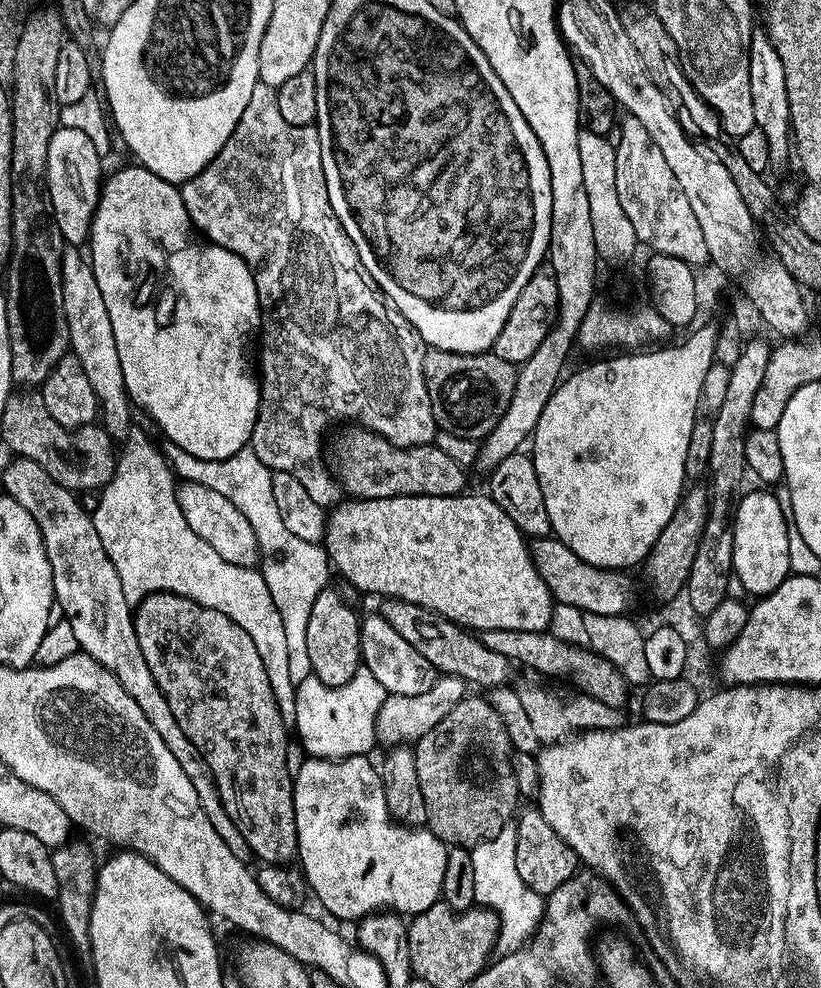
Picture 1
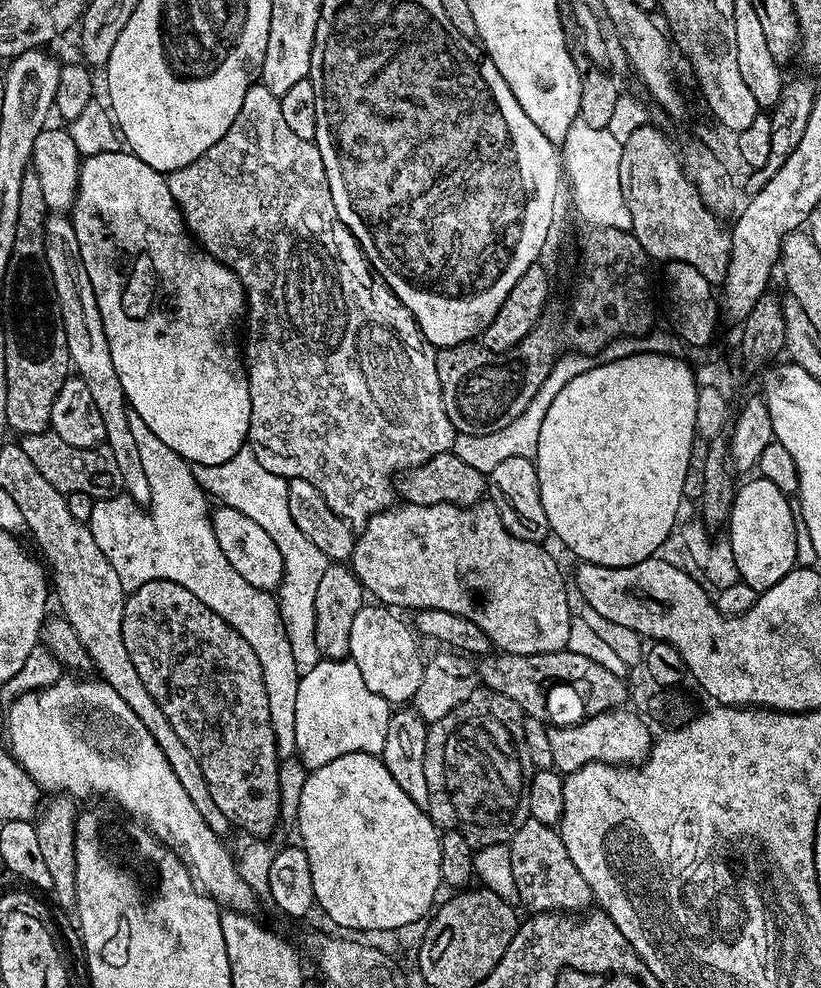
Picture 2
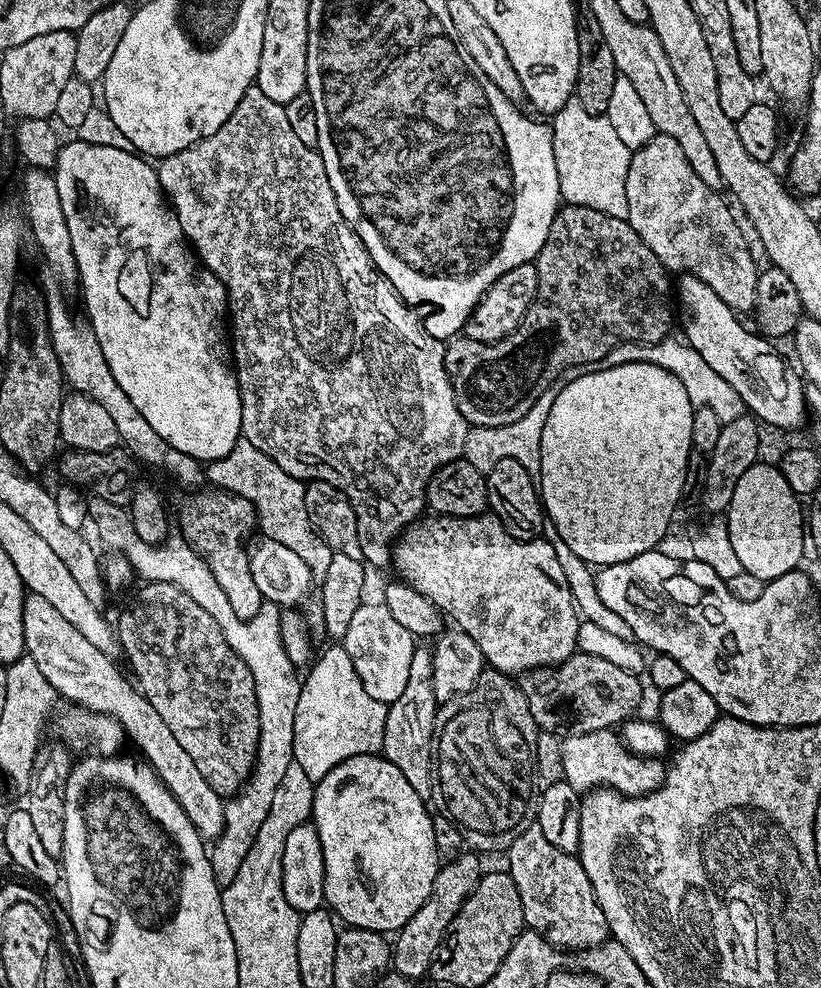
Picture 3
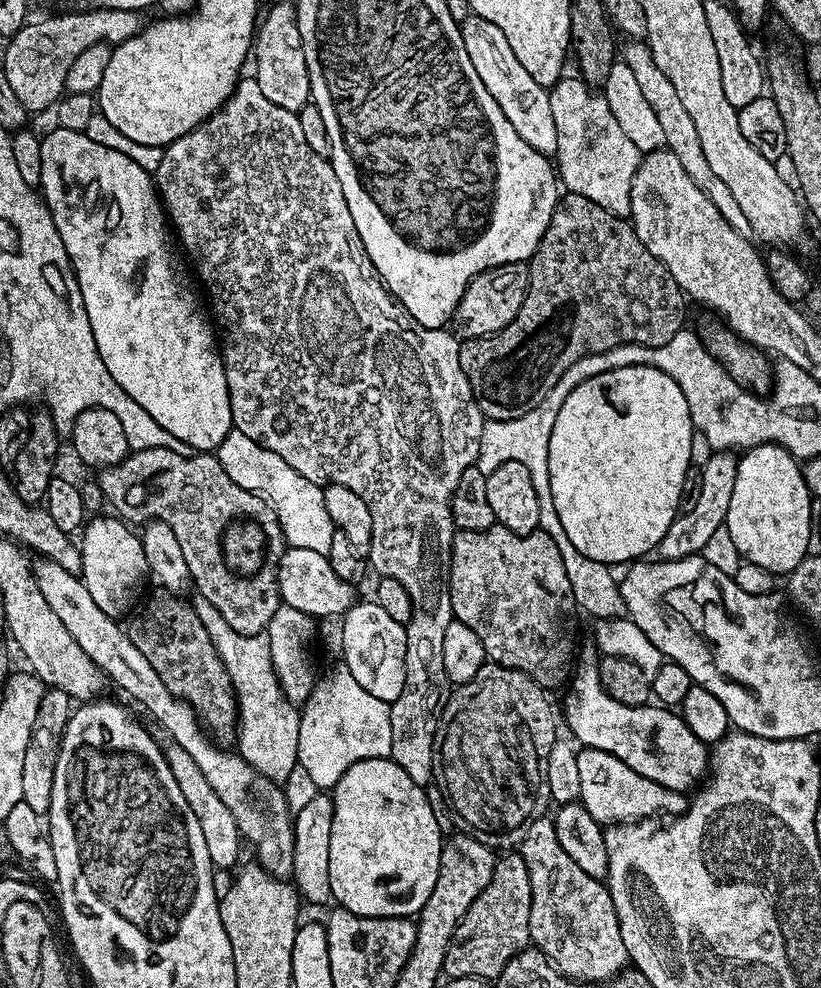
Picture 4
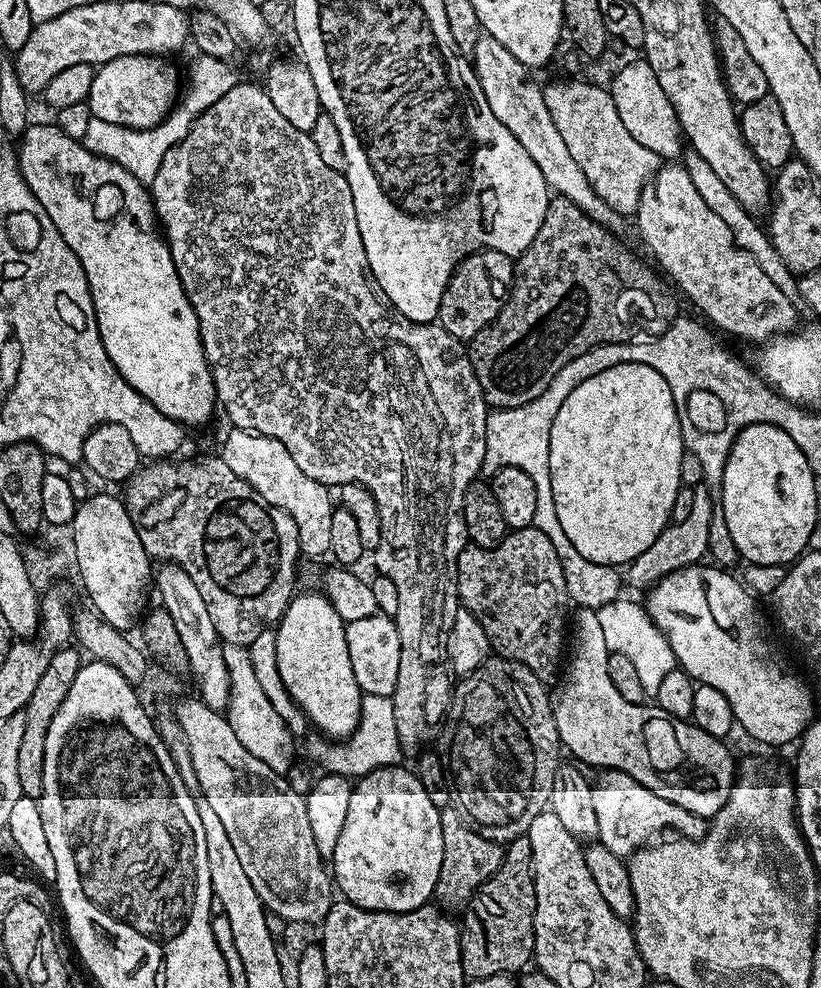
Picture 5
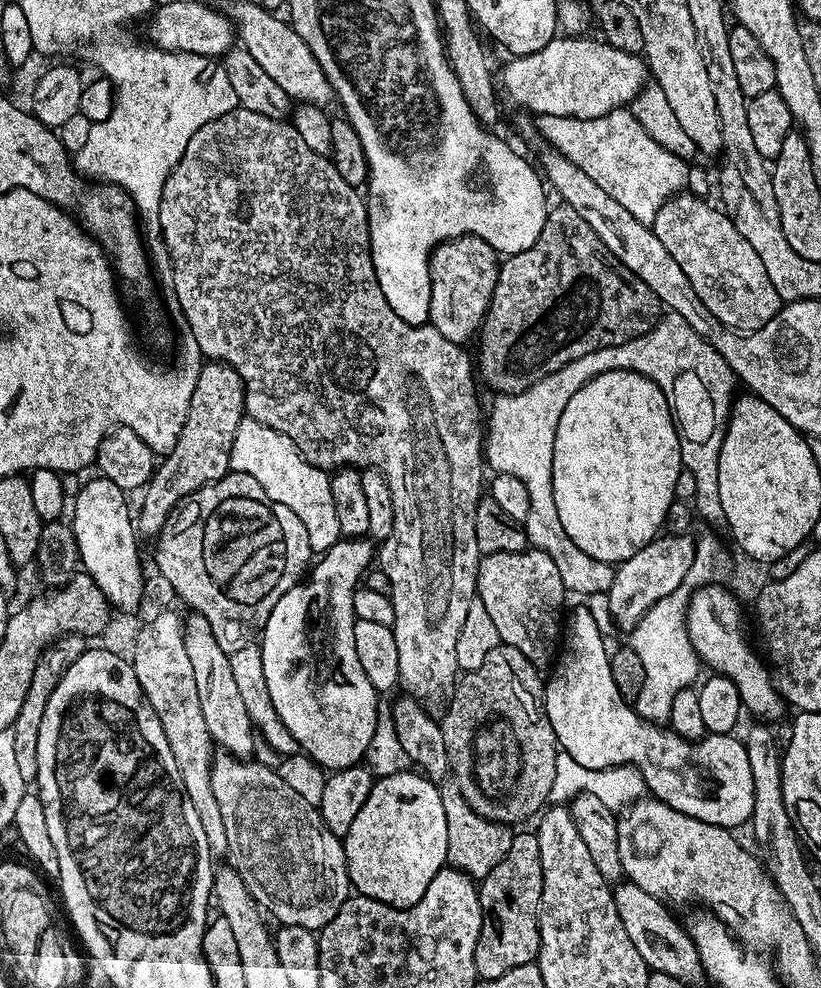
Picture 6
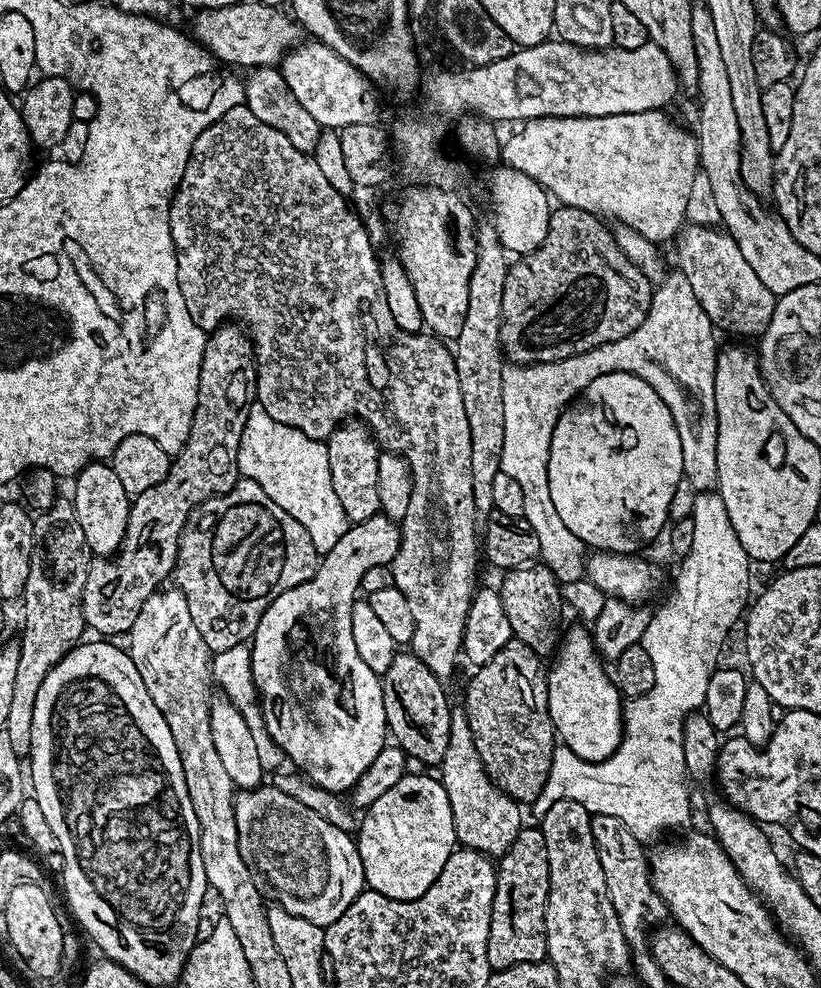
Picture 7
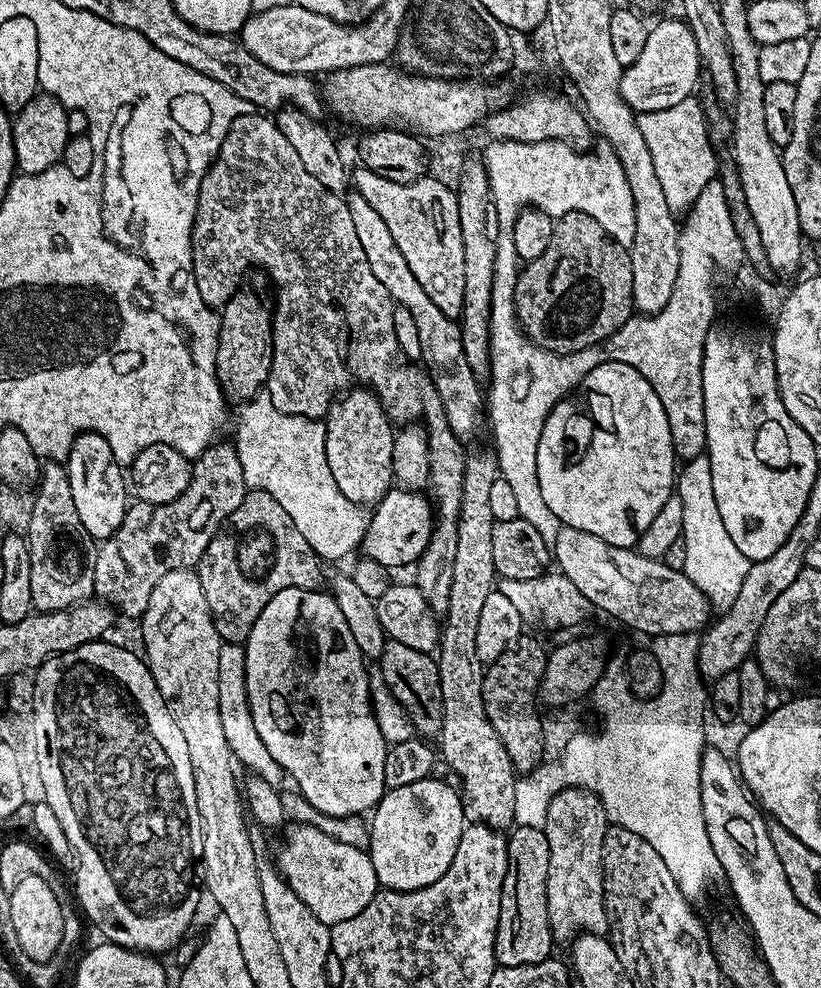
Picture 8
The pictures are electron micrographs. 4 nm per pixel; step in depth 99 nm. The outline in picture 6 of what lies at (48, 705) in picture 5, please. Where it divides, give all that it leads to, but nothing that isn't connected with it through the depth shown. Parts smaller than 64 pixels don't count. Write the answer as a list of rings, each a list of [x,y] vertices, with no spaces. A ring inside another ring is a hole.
[[[59,636],[38,658],[38,666],[34,666],[34,678],[30,678],[30,688],[26,690],[26,698],[22,701],[22,710],[18,710],[18,718],[14,718],[11,726],[14,732],[15,759],[26,782],[35,781],[38,774],[38,730],[42,730],[42,714],[46,714],[50,694],[54,694],[54,686],[62,682],[62,674],[66,674],[66,670],[70,670],[70,666],[74,666],[74,662],[78,662],[78,658],[82,658],[82,654],[88,651],[89,647],[89,641],[83,636]]]

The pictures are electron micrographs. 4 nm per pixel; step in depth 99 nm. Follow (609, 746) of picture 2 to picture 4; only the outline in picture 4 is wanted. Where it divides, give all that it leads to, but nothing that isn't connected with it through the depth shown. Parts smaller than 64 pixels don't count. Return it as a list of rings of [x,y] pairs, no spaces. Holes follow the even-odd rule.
[[[581,747],[576,753],[576,758],[578,760],[578,786],[580,787],[579,803],[584,805],[585,810],[601,826],[611,826],[615,823],[627,824],[645,818],[656,818],[659,812],[680,814],[690,803],[689,797],[685,793],[675,792],[666,786],[658,786],[658,782],[650,782],[650,778],[642,778],[642,774],[630,770],[630,766],[626,766],[626,762],[614,758],[614,754],[606,754],[606,750]]]

